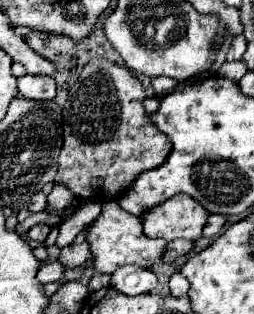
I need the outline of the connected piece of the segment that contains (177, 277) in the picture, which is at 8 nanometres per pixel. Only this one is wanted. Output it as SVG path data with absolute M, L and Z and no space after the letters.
M176 272L174 276L170 277L170 293L172 296L176 296L176 298L186 296L188 288L190 288L190 282L180 272Z

